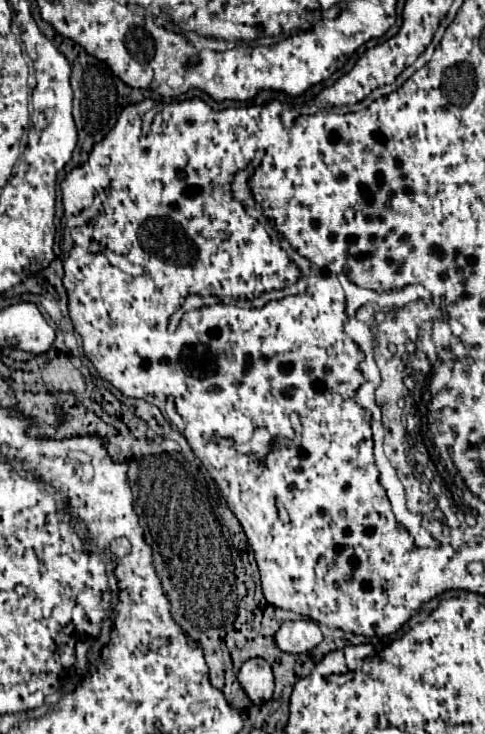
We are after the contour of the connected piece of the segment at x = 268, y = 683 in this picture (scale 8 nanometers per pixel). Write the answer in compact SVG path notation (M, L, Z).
M249 659L237 673L237 681L253 705L263 705L273 695L273 673L265 659Z

